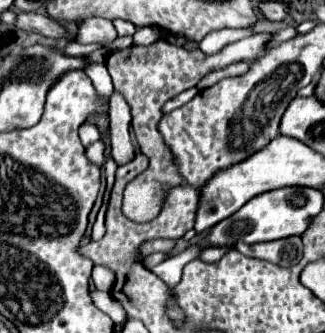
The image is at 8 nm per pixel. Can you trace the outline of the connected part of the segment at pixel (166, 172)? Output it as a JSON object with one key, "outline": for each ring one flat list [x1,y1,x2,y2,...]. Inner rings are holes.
{"outline":[[257,33,245,39,239,39,235,43,229,43,215,55,207,55,201,49,185,49,179,45,169,43,167,39,159,39,157,43,151,43,147,47,131,45,121,51,113,51,107,55,105,65,111,73,115,91,119,91,125,101,131,107,133,115,133,131,137,137,137,143,141,151,149,157,149,169,135,177,127,187,125,187,125,197,123,197,123,215,133,219,133,221,151,221,163,203,163,197,167,193,167,187,183,183,183,177,179,175,179,167,173,159,173,153,169,145,163,141,163,135,159,133,159,121,163,119,163,105,179,95,181,91,195,87,207,73,215,69,229,67,239,61,257,61,261,55,267,51,267,43,271,41,271,33]]}

